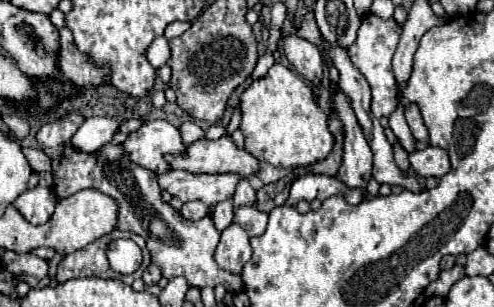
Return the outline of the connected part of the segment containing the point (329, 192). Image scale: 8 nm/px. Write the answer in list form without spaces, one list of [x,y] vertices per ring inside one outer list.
[[[310,174],[310,176],[302,176],[298,178],[292,188],[290,188],[290,198],[288,204],[296,206],[300,200],[312,202],[314,198],[318,198],[320,202],[332,198],[332,196],[342,196],[348,204],[360,204],[364,198],[362,190],[350,190],[346,188],[338,178],[332,176],[324,176],[324,174]]]

